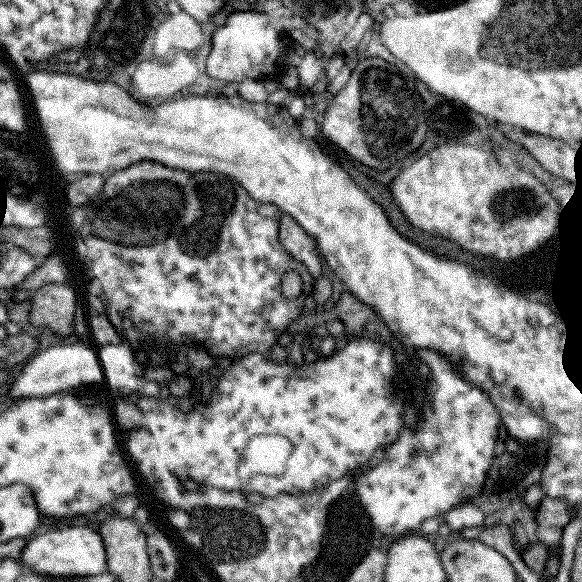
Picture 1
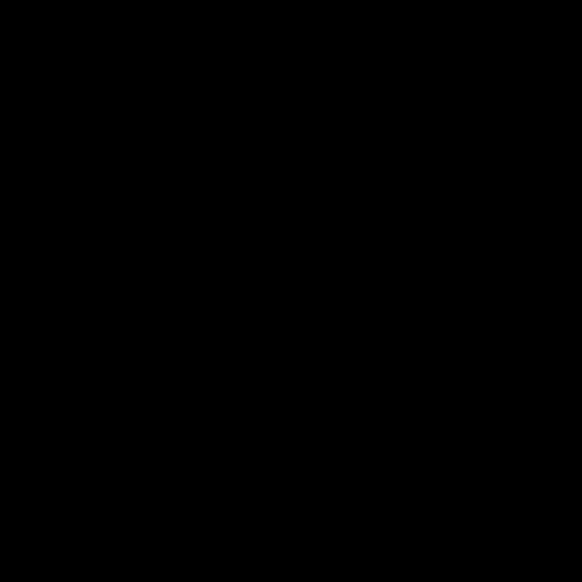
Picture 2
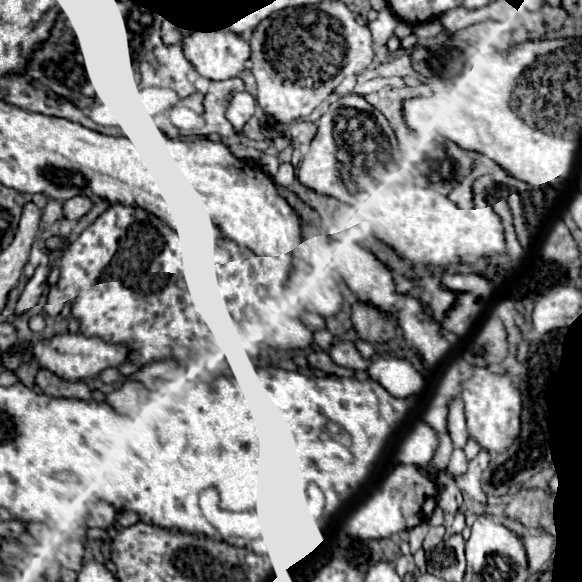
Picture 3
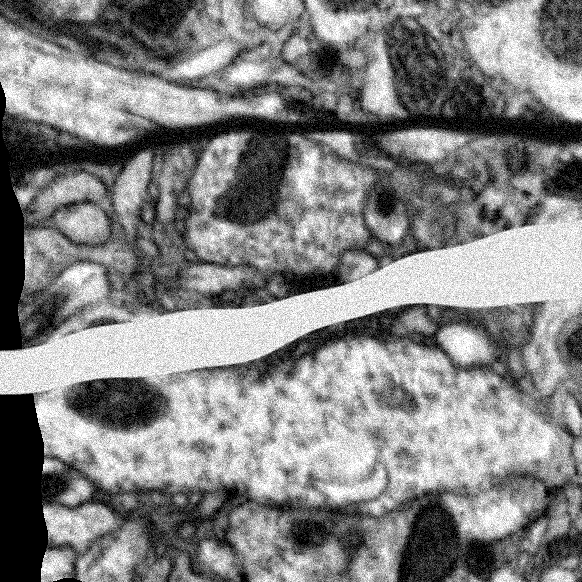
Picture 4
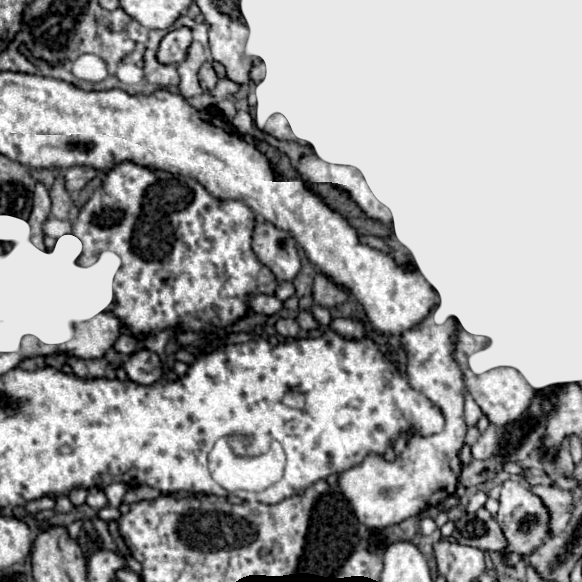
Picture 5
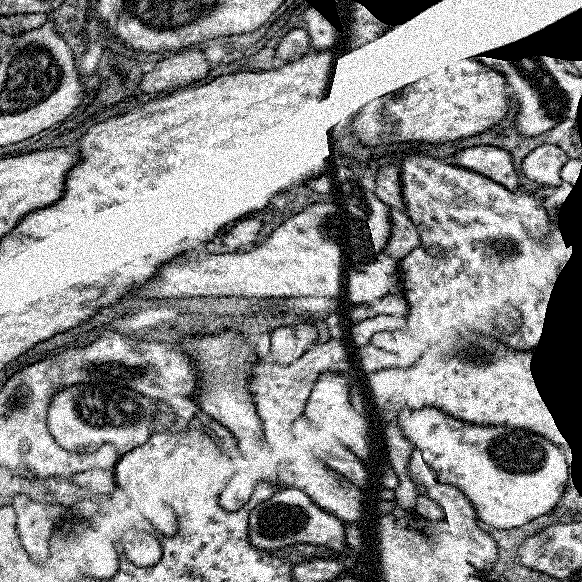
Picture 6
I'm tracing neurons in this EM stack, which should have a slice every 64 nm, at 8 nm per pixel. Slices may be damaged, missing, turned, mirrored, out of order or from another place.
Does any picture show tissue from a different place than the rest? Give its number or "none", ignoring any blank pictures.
6

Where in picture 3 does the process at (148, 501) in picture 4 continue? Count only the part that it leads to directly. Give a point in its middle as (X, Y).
(41, 532)

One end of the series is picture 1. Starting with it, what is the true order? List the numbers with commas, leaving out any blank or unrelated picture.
1, 5, 3, 4

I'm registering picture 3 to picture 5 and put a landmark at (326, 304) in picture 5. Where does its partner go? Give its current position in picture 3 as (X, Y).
(370, 346)

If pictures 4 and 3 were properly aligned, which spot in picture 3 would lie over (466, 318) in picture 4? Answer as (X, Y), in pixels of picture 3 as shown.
(401, 350)

